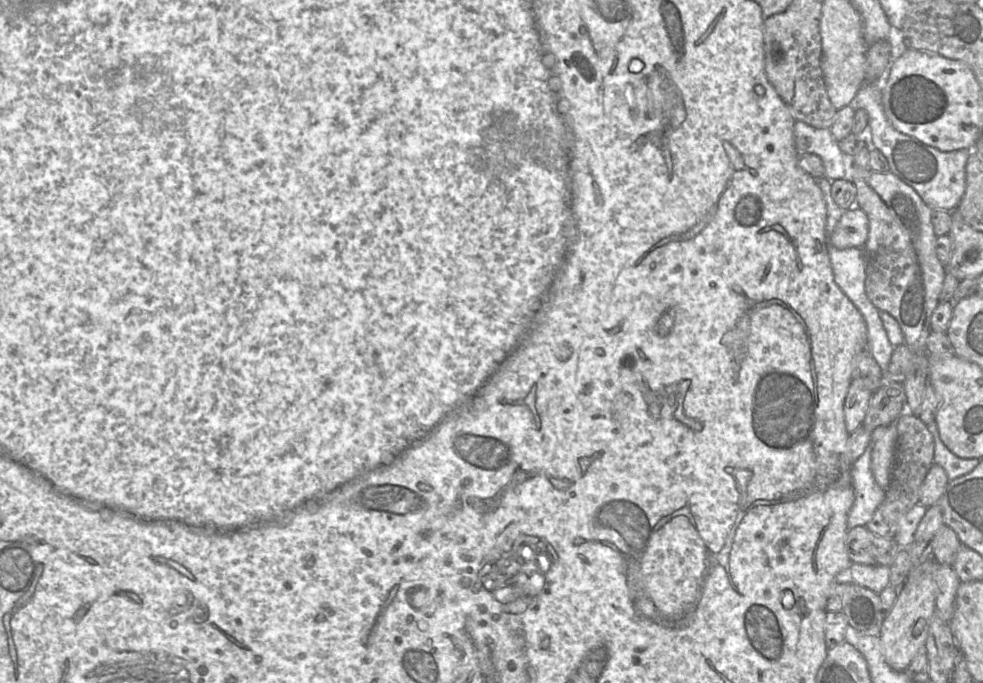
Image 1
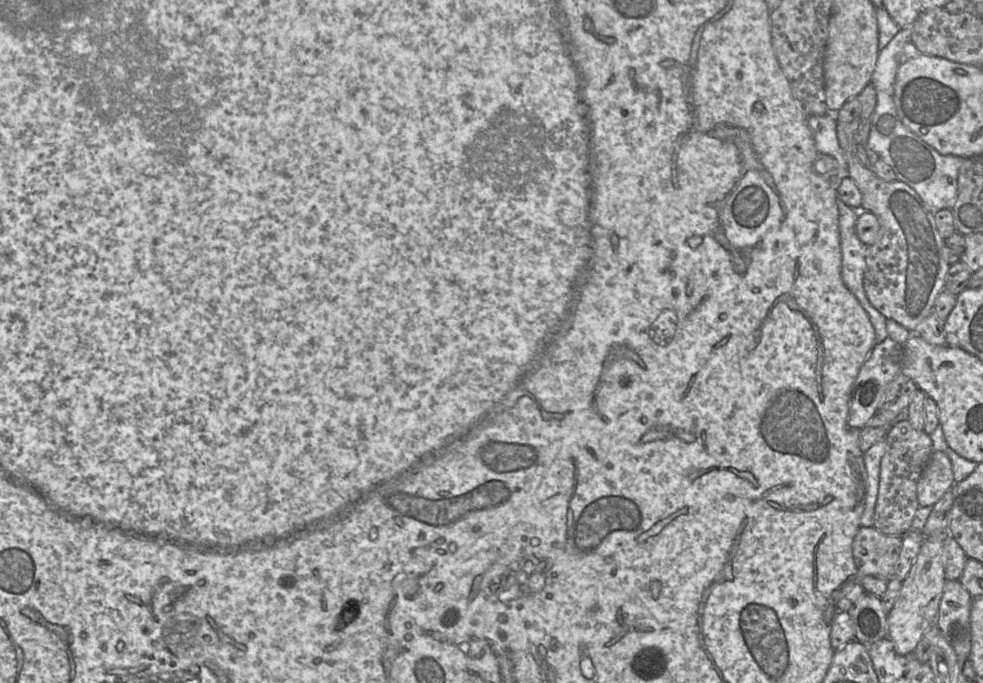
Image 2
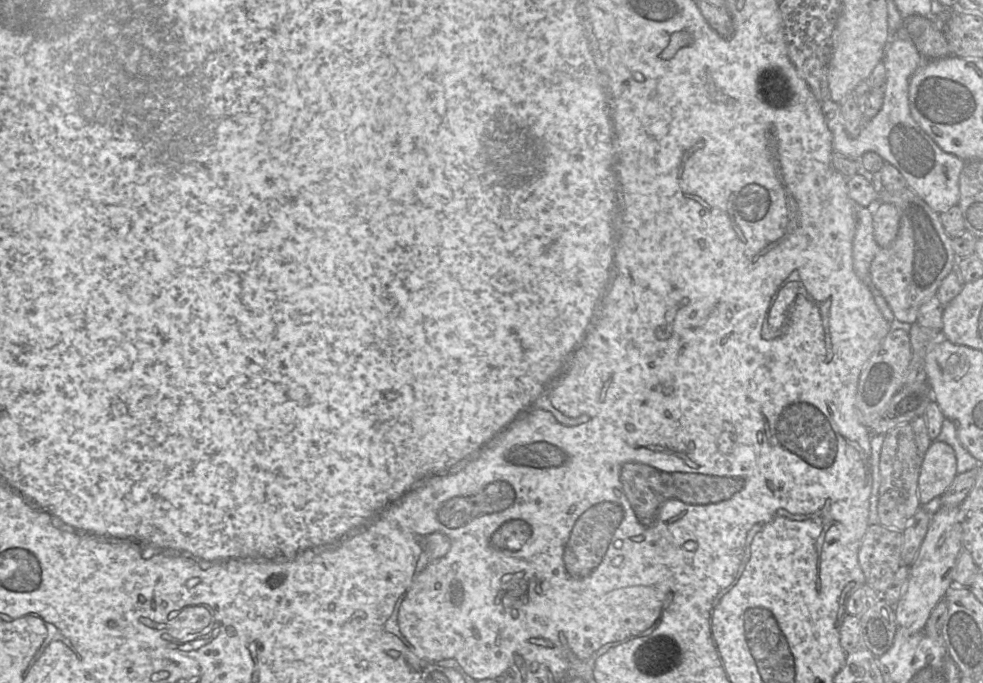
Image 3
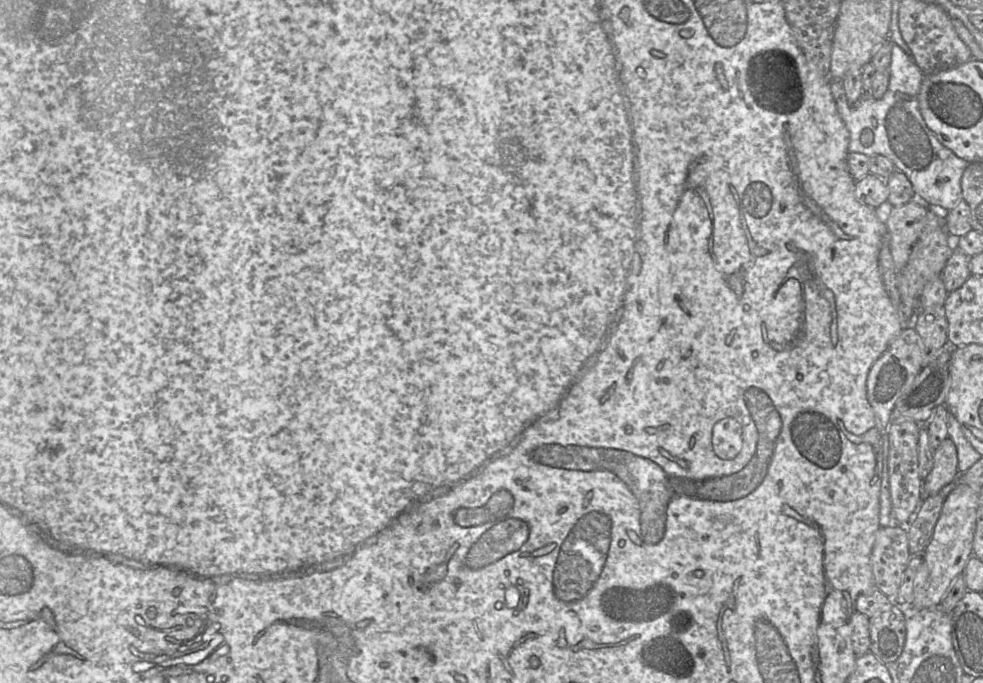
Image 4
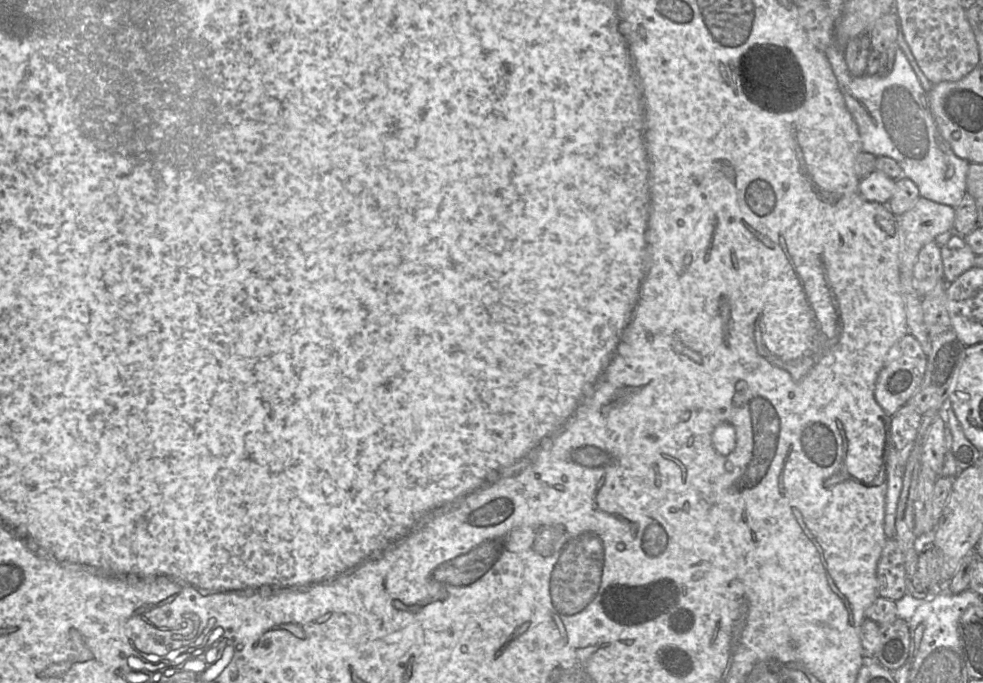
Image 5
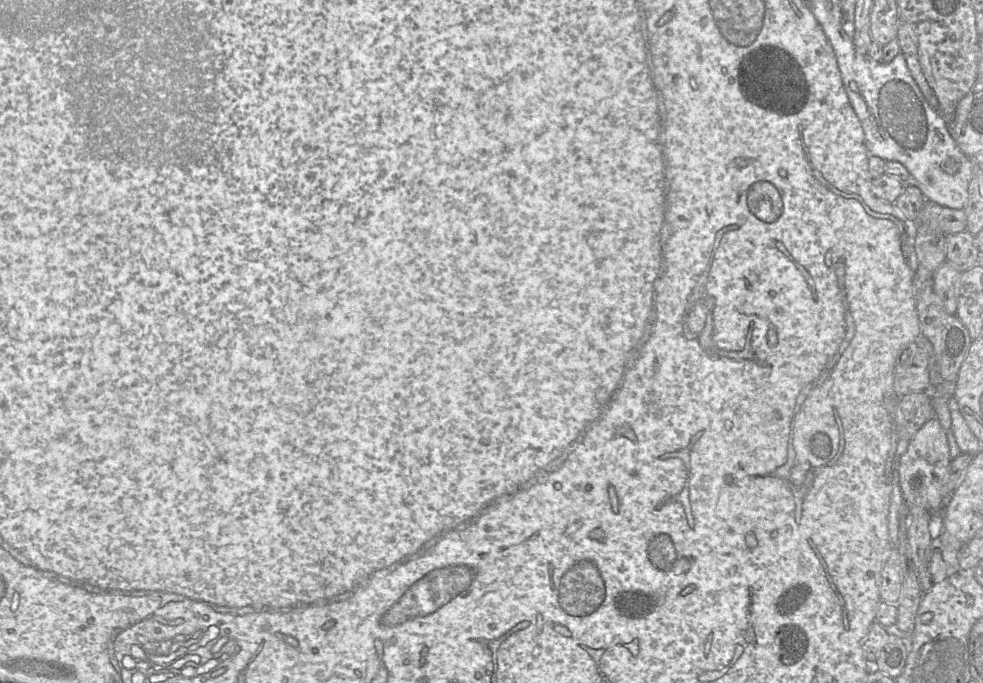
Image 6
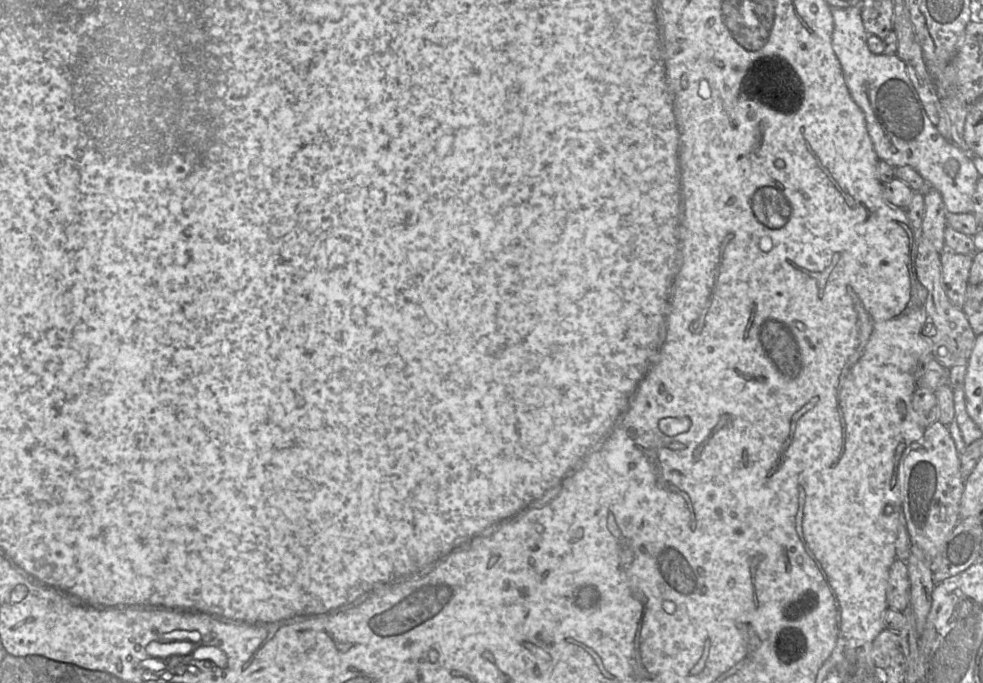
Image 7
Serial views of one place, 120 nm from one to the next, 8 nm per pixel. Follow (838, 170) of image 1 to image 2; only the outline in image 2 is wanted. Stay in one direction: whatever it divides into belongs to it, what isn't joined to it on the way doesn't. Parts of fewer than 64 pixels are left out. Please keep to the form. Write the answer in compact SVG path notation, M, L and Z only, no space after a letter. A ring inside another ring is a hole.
M830 112L825 115L813 115L807 118L816 150L837 160L842 171L835 177L842 179L849 177L848 163L838 142L837 122L835 114Z

